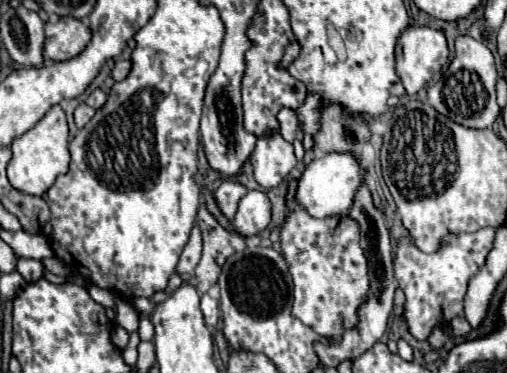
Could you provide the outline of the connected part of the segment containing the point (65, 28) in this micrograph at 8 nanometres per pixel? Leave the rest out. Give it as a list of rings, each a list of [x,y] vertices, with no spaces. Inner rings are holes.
[[[60,18],[58,22],[46,22],[44,58],[64,62],[78,56],[90,42],[92,30],[86,22],[76,18]]]

